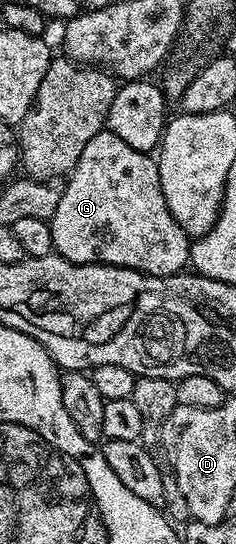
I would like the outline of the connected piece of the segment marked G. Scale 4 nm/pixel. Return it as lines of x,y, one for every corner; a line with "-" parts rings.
108,129
96,133
92,141
84,145
80,161
76,161
62,187
60,205
56,205
56,213
48,222
54,251
73,263
107,263
143,271
145,275
177,275
190,262
192,239
184,233
176,217
172,217
164,201
157,162
147,152
132,149
132,145
120,141
120,137

